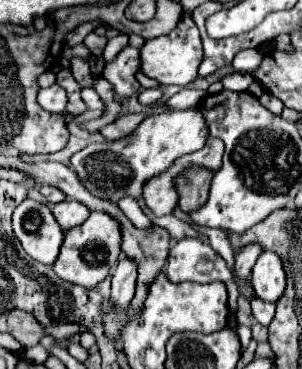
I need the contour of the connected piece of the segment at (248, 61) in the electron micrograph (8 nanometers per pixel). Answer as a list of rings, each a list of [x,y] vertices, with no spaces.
[[[245,49],[242,51],[242,55],[236,55],[233,59],[232,66],[236,70],[243,72],[252,72],[259,67],[264,57],[263,52],[260,49]]]

